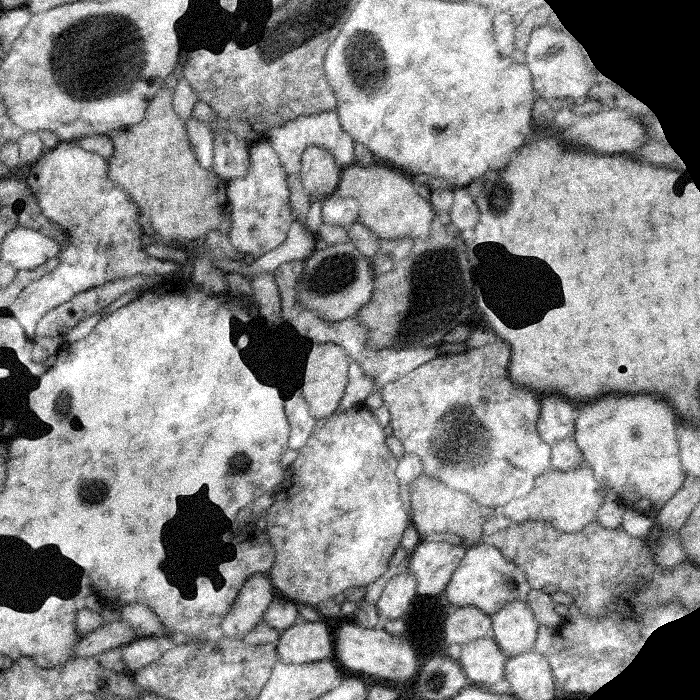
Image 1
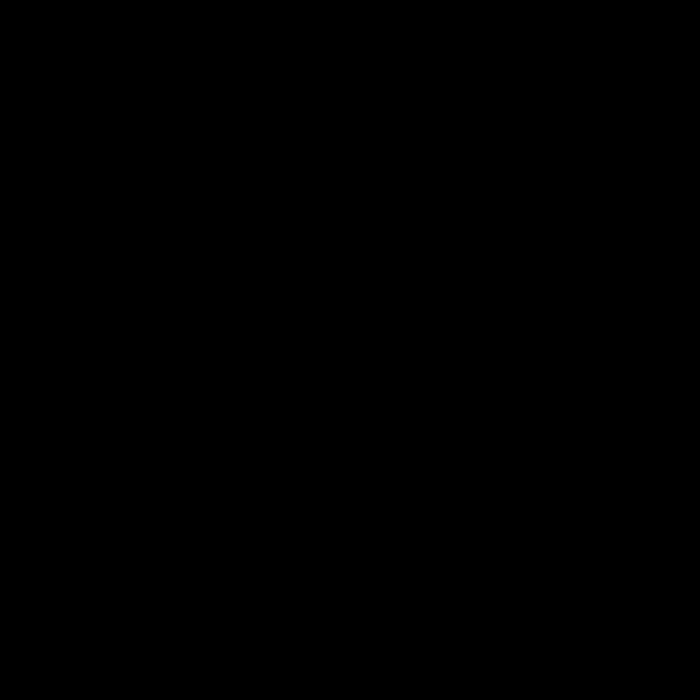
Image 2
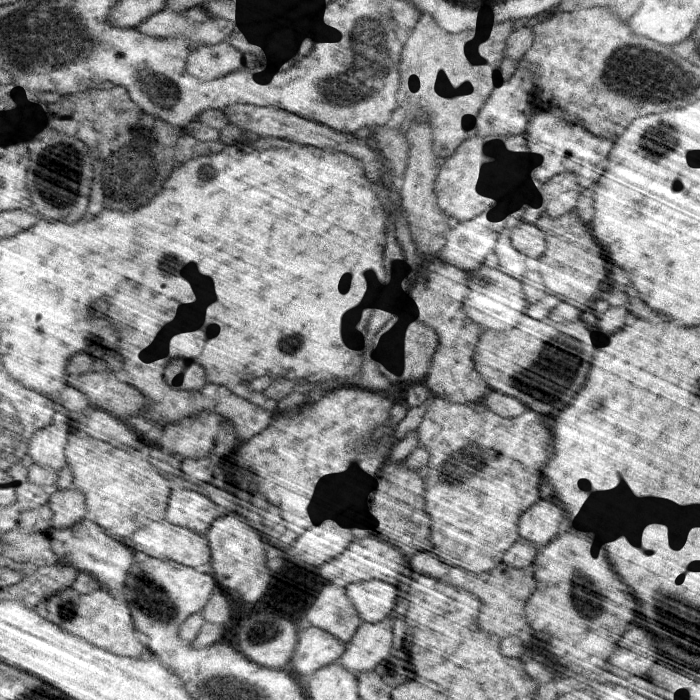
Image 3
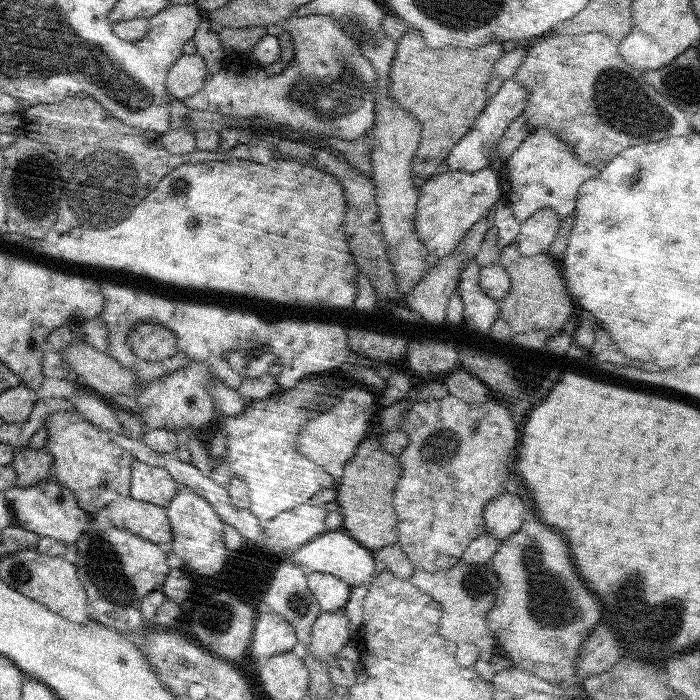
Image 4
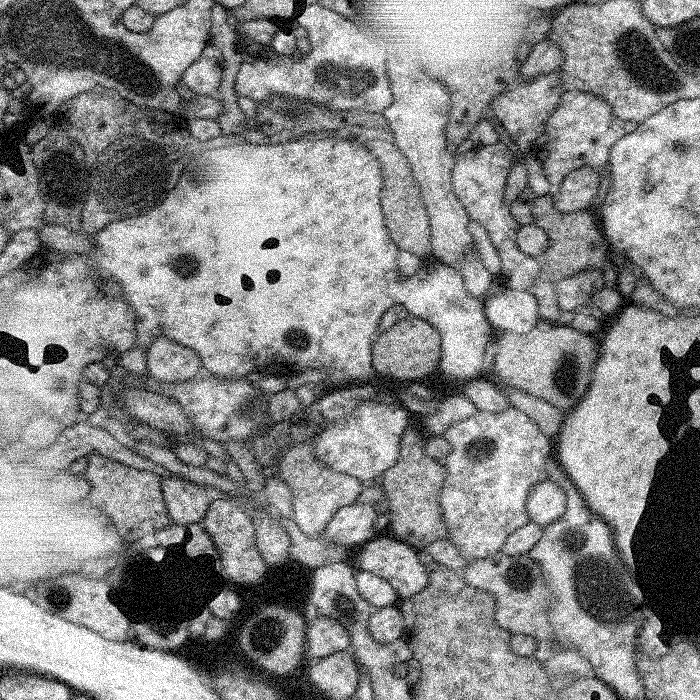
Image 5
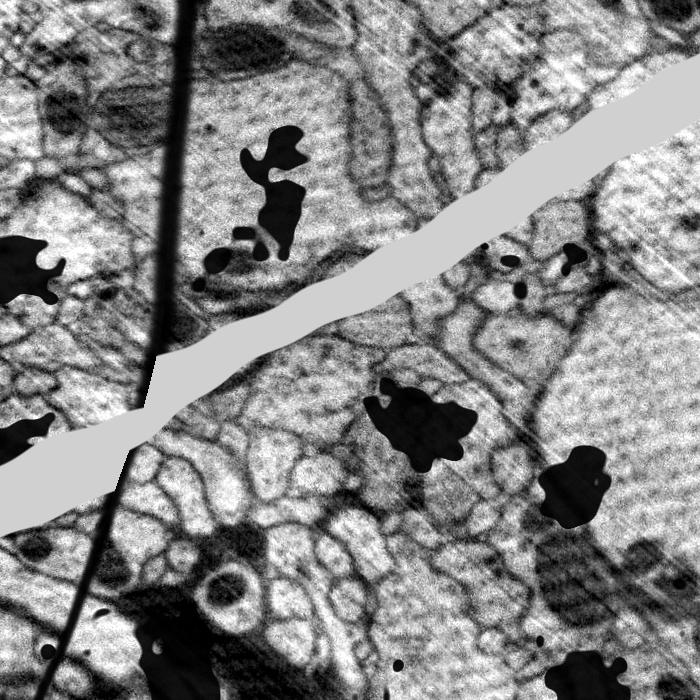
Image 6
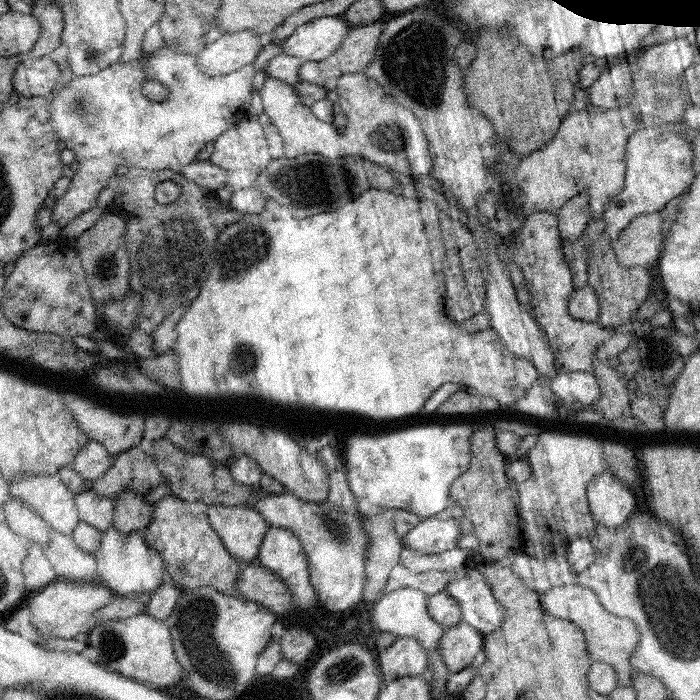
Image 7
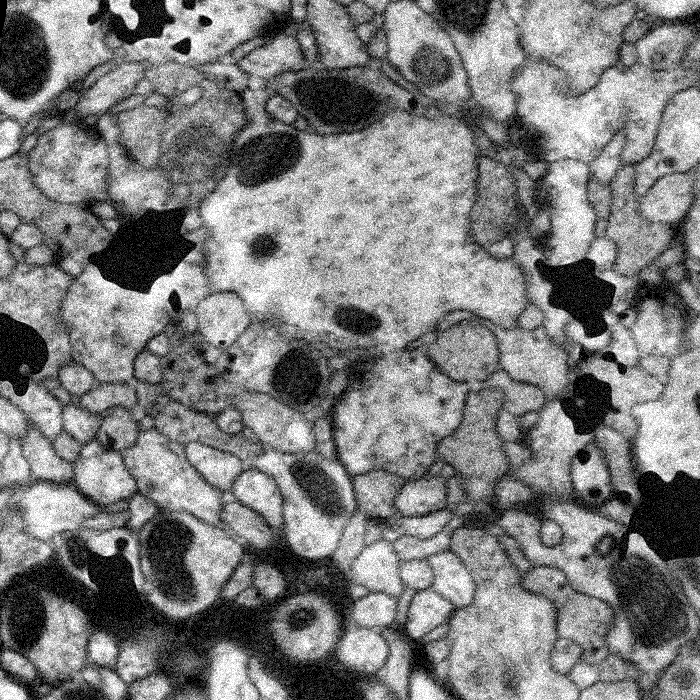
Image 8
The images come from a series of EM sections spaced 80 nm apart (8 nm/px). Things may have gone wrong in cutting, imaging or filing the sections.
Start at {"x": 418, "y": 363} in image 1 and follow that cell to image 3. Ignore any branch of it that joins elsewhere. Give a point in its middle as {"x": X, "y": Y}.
{"x": 436, "y": 300}

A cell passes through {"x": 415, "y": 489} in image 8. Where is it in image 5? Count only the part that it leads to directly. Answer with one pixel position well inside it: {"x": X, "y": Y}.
{"x": 356, "y": 524}

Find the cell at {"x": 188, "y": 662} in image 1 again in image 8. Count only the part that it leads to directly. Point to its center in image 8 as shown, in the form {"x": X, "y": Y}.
{"x": 160, "y": 465}

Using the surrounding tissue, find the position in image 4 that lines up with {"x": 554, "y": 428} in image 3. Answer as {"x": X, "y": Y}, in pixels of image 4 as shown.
{"x": 522, "y": 423}

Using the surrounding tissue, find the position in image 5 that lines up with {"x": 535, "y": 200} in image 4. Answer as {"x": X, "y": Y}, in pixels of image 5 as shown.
{"x": 563, "y": 163}

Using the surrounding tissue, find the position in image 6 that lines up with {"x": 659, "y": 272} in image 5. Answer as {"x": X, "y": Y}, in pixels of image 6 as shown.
{"x": 639, "y": 262}

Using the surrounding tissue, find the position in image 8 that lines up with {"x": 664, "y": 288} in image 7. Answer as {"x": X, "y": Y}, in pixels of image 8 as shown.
{"x": 679, "y": 250}

